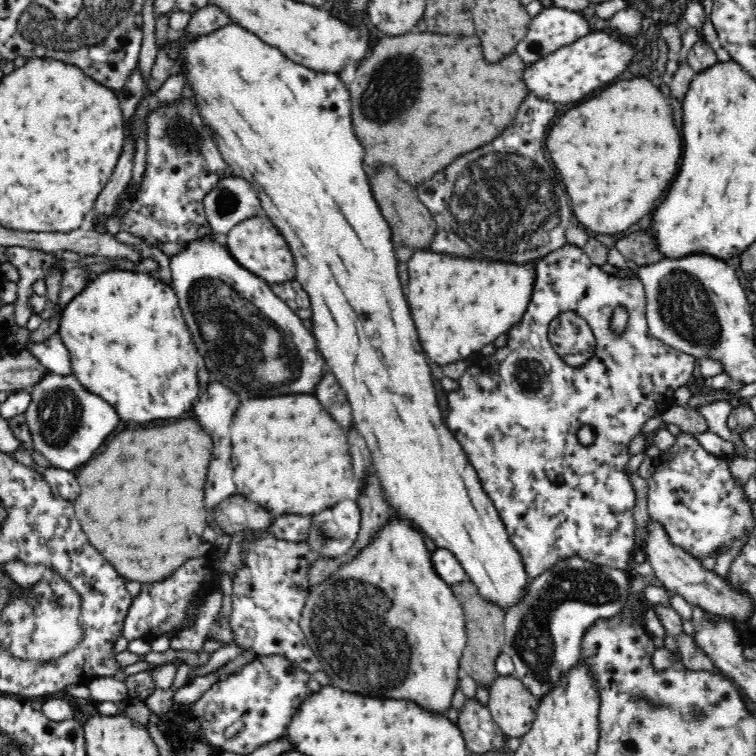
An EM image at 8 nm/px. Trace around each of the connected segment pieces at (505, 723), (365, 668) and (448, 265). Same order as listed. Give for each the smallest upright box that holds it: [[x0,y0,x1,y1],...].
[[486,675,538,736],[299,509,466,714],[406,250,536,367]]

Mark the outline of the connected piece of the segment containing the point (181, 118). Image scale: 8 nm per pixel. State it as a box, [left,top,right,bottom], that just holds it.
[122,100,232,245]

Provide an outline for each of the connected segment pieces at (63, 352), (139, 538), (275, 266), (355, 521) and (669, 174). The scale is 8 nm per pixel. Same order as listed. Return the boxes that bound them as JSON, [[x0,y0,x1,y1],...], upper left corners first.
[[26,338,73,376],[74,418,213,583],[225,214,296,284],[302,500,360,558],[546,78,682,236]]

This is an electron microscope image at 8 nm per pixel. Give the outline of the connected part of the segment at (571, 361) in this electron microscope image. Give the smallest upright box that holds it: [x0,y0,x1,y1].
[548,312,595,366]

